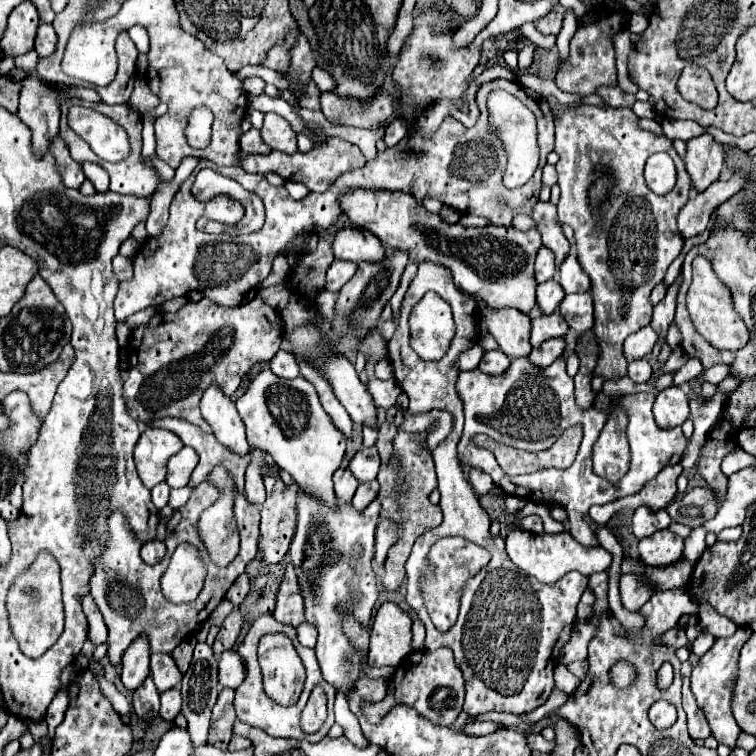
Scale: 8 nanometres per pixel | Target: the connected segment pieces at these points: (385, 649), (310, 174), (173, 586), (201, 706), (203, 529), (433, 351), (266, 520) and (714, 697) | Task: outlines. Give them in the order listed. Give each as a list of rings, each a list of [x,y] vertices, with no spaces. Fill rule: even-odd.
[[[384,602],[370,632],[370,666],[398,666],[410,654],[410,616],[394,602]]]
[[[326,138],[324,142],[316,144],[306,154],[302,154],[302,152],[286,154],[286,152],[278,152],[278,150],[272,150],[270,154],[246,154],[240,150],[240,166],[246,172],[258,172],[258,174],[278,172],[286,180],[302,182],[310,192],[326,192],[342,174],[346,174],[354,168],[362,168],[364,164],[366,164],[366,158],[360,152],[360,148],[342,138]]]
[[[182,543],[173,553],[170,563],[160,579],[160,587],[170,602],[194,600],[206,578],[206,564],[197,547]]]
[[[206,642],[197,643],[195,647],[192,664],[182,678],[182,714],[188,718],[188,732],[192,746],[200,748],[208,740],[210,712],[218,698],[218,660],[214,658],[214,652]]]
[[[220,464],[210,472],[208,482],[218,488],[220,498],[202,514],[198,526],[212,560],[218,566],[226,566],[238,554],[238,530],[232,514],[238,490],[230,472]]]
[[[424,296],[410,318],[412,348],[424,360],[440,360],[454,336],[450,304],[440,296]]]
[[[264,478],[266,502],[262,504],[260,524],[260,554],[264,562],[280,562],[290,546],[296,530],[296,490],[298,486],[286,486],[280,478]]]
[[[742,626],[742,628],[738,628],[738,632],[734,636],[718,638],[714,642],[714,646],[706,654],[700,656],[698,664],[692,670],[692,678],[690,678],[690,688],[696,696],[698,706],[704,710],[704,714],[708,718],[708,724],[712,728],[712,736],[718,740],[718,744],[724,744],[730,748],[736,748],[738,734],[742,732],[732,716],[732,710],[730,710],[730,684],[734,680],[734,668],[738,662],[740,648],[748,642],[750,636],[752,636],[752,630],[748,626]]]

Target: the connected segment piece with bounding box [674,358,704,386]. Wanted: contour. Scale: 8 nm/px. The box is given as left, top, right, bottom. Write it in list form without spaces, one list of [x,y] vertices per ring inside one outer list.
[[[688,358],[688,362],[686,362],[680,370],[676,370],[676,374],[674,374],[674,384],[676,384],[676,386],[678,386],[678,384],[684,384],[684,382],[700,376],[702,370],[704,370],[704,368],[702,368],[702,362],[700,362],[698,358]]]

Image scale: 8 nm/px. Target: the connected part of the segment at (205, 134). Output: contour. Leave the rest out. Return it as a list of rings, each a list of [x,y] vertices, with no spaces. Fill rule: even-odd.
[[[196,108],[190,114],[185,134],[188,144],[194,148],[205,148],[210,143],[212,112],[208,108]]]

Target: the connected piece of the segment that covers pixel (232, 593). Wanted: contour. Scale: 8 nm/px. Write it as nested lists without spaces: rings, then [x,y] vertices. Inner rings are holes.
[[[240,574],[240,576],[236,578],[236,582],[230,586],[226,598],[228,598],[234,606],[240,606],[242,600],[246,598],[246,594],[248,594],[248,588],[250,588],[250,576]]]

